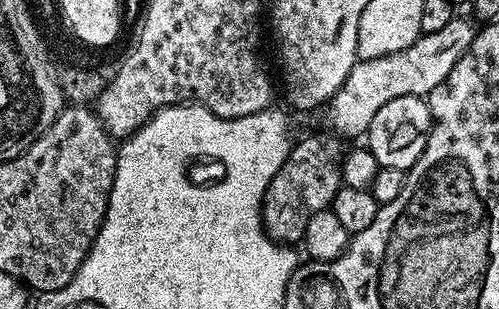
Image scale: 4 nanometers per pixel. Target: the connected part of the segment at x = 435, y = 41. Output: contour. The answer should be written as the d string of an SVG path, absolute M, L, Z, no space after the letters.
M456 17L453 21L438 26L433 33L425 32L404 50L382 55L380 58L357 60L356 66L346 75L340 89L327 102L328 121L333 125L331 128L345 138L347 138L346 136L356 137L359 133L361 136L367 134L374 115L378 115L378 111L382 107L386 107L386 103L390 103L390 99L398 99L399 97L427 98L428 93L434 91L434 87L438 87L438 83L442 83L442 79L446 79L446 75L450 75L450 71L454 71L454 63L458 63L458 59L462 59L462 55L468 50L476 35L477 30L472 29L471 23L466 18Z

